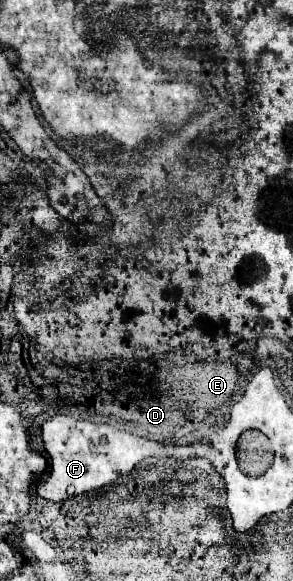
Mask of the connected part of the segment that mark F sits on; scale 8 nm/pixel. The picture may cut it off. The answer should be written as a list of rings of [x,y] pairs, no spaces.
[[[57,414],[43,426],[45,452],[49,454],[49,474],[39,484],[39,496],[47,500],[67,500],[74,496],[110,485],[119,476],[131,474],[133,468],[147,458],[147,438],[113,428],[109,424],[97,424],[89,420],[75,420],[65,414]]]

